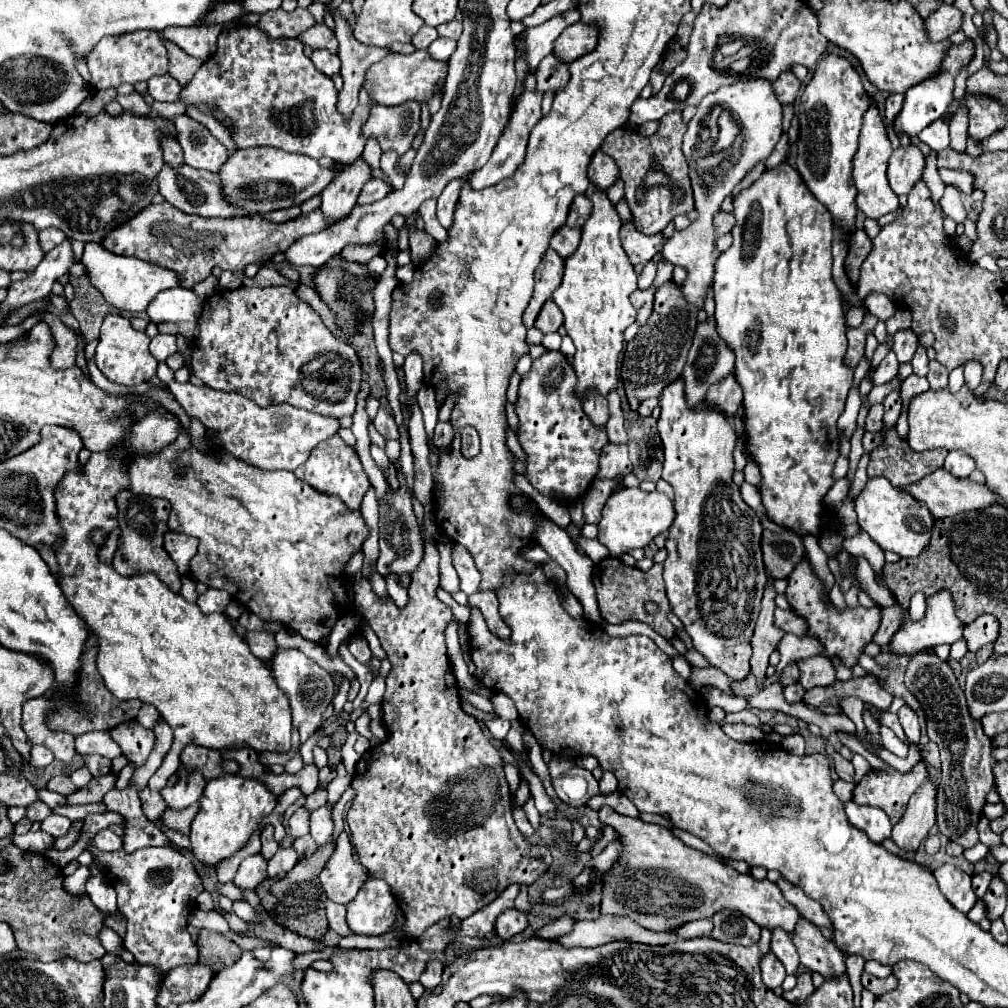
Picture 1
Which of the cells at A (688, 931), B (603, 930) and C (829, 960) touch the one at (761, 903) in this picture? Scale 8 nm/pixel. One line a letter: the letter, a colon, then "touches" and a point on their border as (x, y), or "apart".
A: touches (690, 921)
B: touches (636, 921)
C: touches (796, 925)

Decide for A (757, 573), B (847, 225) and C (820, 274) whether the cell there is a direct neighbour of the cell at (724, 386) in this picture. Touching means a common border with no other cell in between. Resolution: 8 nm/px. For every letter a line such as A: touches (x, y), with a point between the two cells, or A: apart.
A: touches (718, 409)
B: apart
C: touches (739, 385)

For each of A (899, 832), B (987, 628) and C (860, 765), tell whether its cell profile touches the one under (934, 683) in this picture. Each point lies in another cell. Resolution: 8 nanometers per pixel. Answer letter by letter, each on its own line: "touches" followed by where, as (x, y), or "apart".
A: touches (936, 806)
B: apart
C: apart

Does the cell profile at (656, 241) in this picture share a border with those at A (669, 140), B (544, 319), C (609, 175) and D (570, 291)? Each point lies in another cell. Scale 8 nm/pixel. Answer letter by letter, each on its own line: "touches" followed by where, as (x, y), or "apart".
A: touches (641, 230)
B: apart
C: apart
D: touches (623, 245)

